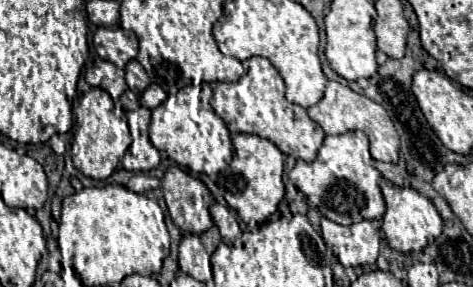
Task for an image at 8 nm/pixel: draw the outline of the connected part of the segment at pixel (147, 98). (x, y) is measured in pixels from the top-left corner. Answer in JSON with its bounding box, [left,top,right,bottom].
[141,84,167,108]

